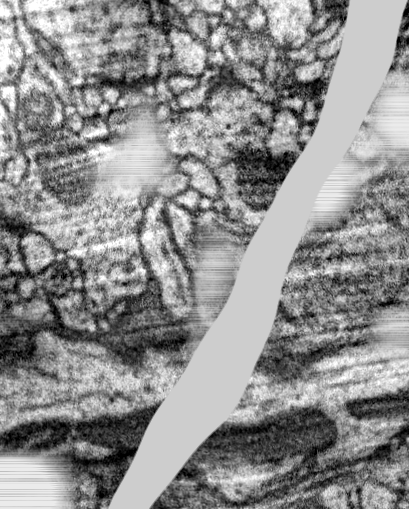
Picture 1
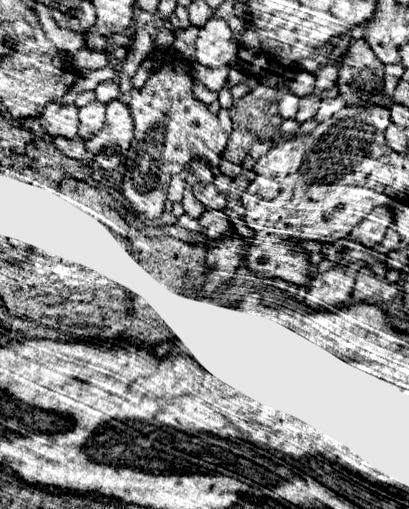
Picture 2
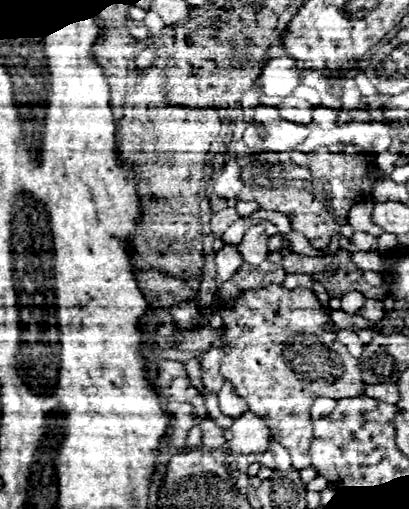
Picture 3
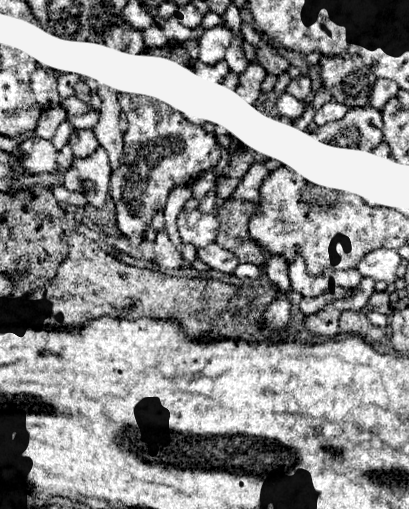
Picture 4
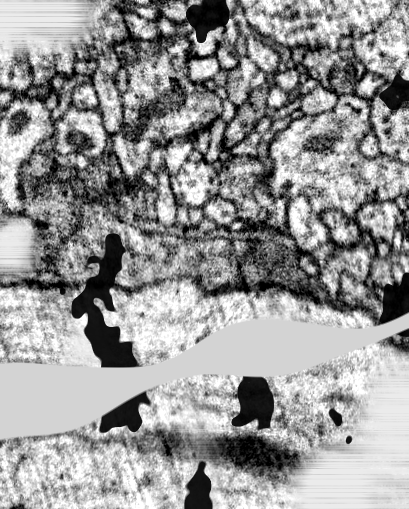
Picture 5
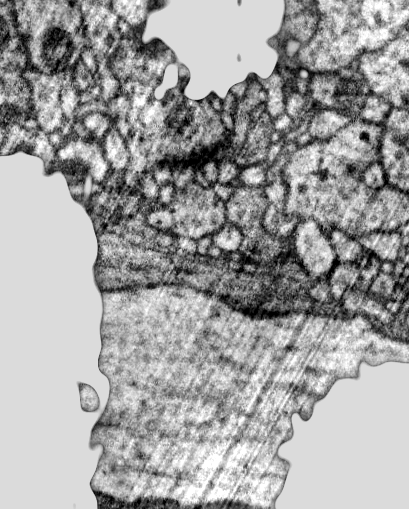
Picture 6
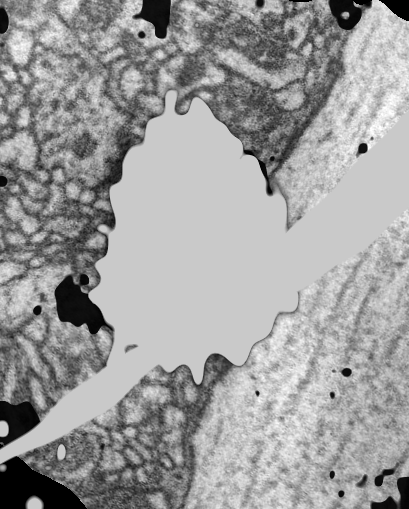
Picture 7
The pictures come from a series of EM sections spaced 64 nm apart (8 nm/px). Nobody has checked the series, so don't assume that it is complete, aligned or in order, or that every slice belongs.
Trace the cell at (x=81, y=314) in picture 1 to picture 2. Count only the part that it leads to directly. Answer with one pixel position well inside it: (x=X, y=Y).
(x=329, y=289)

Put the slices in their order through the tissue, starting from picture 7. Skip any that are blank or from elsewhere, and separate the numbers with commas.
7, 6, 5, 4, 3, 2, 1

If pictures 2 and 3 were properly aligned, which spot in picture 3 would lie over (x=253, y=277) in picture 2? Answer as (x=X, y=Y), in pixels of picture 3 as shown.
(x=164, y=301)

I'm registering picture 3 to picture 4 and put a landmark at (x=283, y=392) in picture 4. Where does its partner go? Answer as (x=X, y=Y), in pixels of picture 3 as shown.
(x=106, y=363)

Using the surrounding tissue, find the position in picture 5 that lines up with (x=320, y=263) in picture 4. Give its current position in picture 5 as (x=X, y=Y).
(x=319, y=216)

